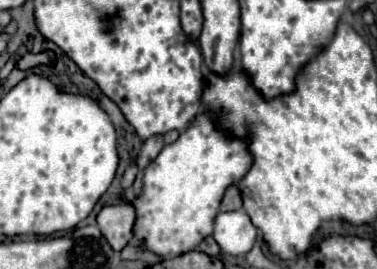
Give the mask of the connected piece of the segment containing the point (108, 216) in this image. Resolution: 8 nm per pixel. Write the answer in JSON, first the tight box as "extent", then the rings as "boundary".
{"extent":[98,202,136,250],"boundary":[[[132,202],[122,204],[110,204],[100,210],[98,214],[98,226],[110,246],[114,250],[122,250],[128,242],[134,240],[134,222],[136,222],[136,210]]]}

